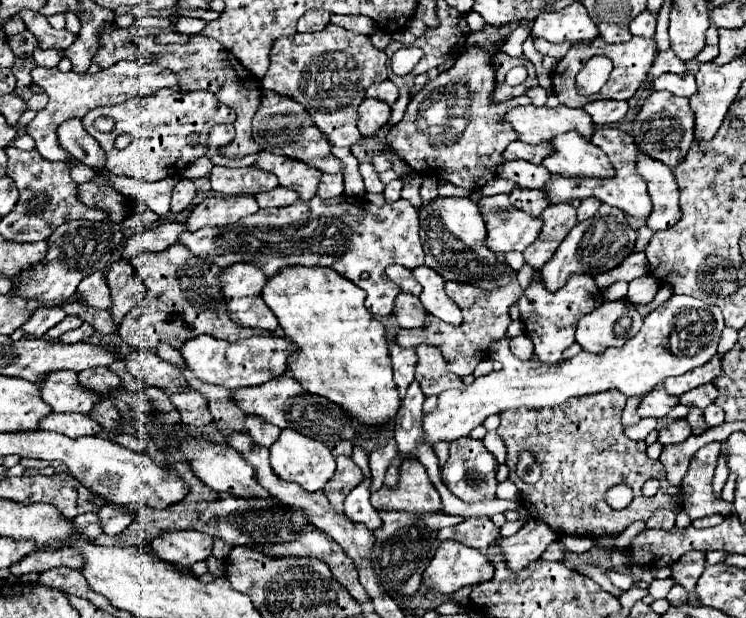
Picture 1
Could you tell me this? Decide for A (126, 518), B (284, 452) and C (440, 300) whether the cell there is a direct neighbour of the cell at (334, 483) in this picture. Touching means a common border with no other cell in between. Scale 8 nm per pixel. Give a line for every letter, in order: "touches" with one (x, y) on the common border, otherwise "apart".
A: apart
B: touches (332, 474)
C: apart

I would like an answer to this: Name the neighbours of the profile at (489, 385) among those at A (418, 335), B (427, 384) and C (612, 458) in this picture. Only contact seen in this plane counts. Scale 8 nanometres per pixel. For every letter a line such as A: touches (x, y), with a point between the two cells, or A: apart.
A: touches (493, 344)
B: touches (449, 389)
C: touches (565, 402)

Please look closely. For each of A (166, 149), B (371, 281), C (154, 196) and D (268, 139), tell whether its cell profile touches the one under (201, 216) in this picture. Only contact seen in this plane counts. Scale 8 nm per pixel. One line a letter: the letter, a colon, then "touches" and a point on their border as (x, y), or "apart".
A: apart
B: touches (223, 225)
C: apart
D: apart

